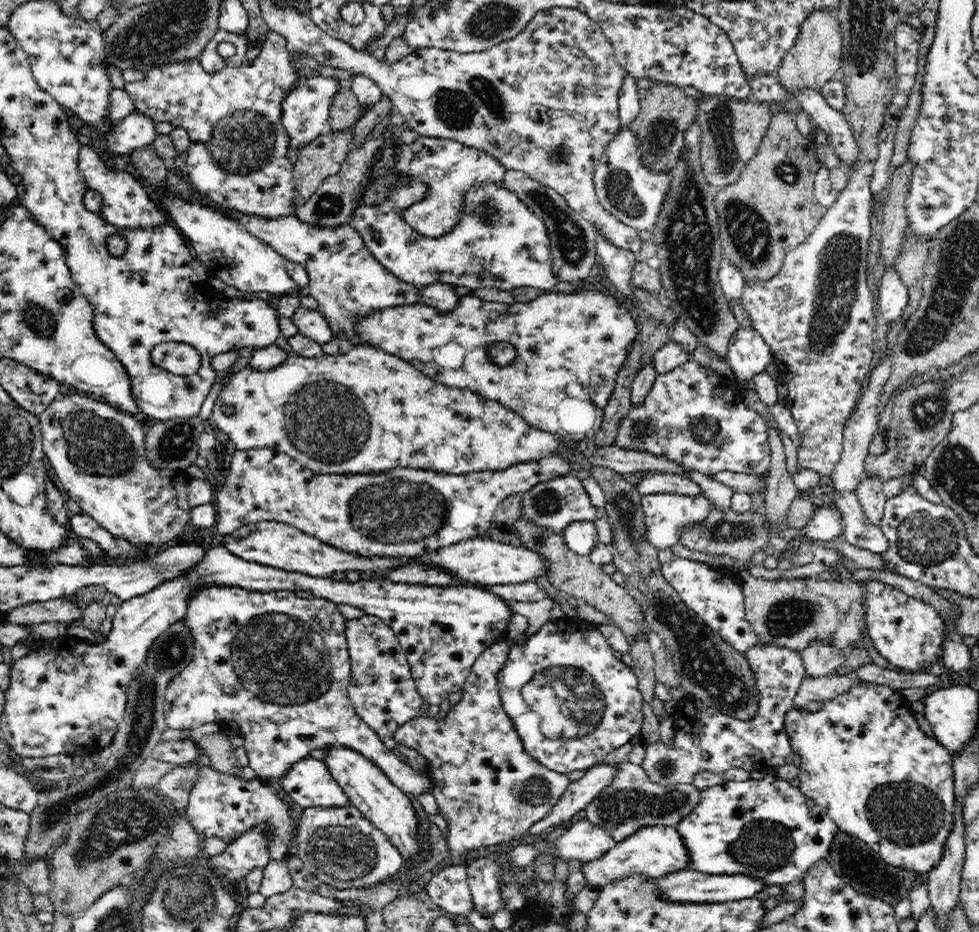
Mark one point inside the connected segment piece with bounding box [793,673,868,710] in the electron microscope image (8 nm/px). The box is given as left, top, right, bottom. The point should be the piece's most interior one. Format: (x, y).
(826, 688)

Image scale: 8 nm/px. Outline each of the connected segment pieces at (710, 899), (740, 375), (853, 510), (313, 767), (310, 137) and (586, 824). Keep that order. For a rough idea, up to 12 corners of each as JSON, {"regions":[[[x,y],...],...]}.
{"regions":[[[686,869],[656,879],[665,900],[752,898],[768,884],[743,874]],[[739,326],[727,360],[740,387],[774,362],[753,327]],[[831,491],[843,538],[885,553],[888,539],[868,521],[855,492]],[[311,756],[279,781],[304,809],[350,805],[328,767]],[[302,79],[282,102],[290,150],[330,131],[333,96],[344,82]],[[586,817],[557,839],[556,856],[586,863],[616,843]]]}

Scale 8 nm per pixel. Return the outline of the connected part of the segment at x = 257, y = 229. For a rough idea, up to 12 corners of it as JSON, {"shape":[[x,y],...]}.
{"shape":[[218,209],[306,268],[309,296],[363,344],[354,320],[428,304],[450,312],[454,285],[403,283],[349,224],[323,228]]}

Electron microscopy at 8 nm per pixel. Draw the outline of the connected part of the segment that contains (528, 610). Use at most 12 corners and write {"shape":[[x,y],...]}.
{"shape":[[554,600],[507,604],[528,618],[528,629],[511,641],[523,644],[550,621]]}

